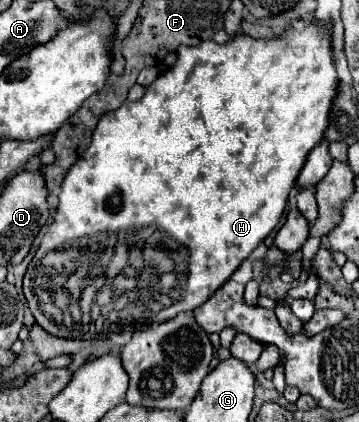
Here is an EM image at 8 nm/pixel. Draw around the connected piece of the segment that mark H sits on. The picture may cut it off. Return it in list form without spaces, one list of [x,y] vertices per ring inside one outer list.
[[[317,18],[305,22],[301,30],[289,26],[273,38],[251,38],[249,34],[237,34],[227,44],[217,44],[211,40],[201,42],[199,46],[179,46],[177,62],[167,72],[159,74],[151,86],[147,86],[139,104],[125,102],[121,108],[101,118],[93,132],[91,146],[85,150],[81,160],[77,160],[73,168],[69,168],[59,192],[55,220],[47,228],[41,246],[23,278],[23,292],[37,324],[59,338],[103,340],[109,334],[141,330],[151,324],[165,322],[179,312],[191,312],[207,302],[207,298],[233,276],[241,262],[249,258],[249,254],[277,226],[283,216],[289,192],[299,172],[303,170],[309,152],[323,140],[325,130],[329,128],[329,112],[339,88],[333,54],[333,26],[331,22],[323,22]]]

